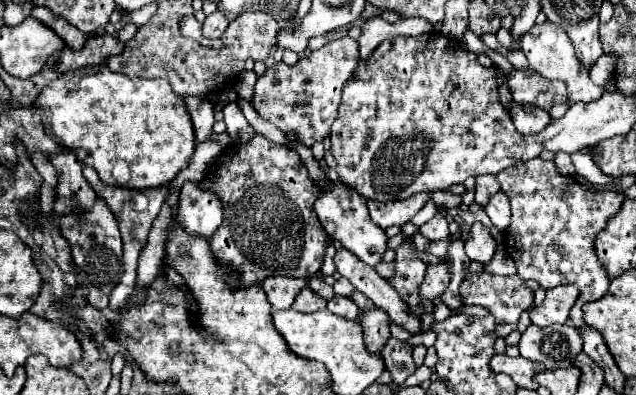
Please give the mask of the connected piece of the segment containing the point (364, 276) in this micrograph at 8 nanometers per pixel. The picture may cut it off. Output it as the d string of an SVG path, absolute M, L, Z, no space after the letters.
M342 248L342 250L336 252L334 264L336 264L336 270L344 278L348 278L350 284L356 290L364 292L376 306L384 308L390 314L390 318L392 318L394 324L406 328L412 334L420 332L420 318L416 318L416 316L412 316L408 312L408 308L400 300L398 292L390 284L386 284L386 280L382 276L378 276L372 266L362 264L362 260L358 260L346 248Z

